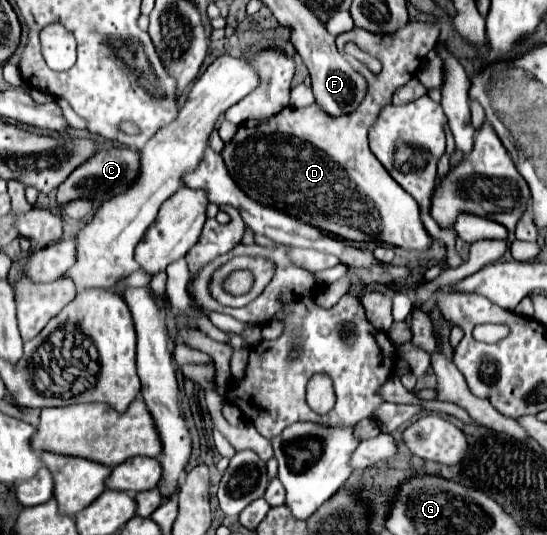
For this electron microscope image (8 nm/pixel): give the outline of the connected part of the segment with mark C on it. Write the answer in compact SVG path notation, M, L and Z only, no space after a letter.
M110 148L110 150L100 150L98 154L94 154L90 158L90 162L84 162L82 166L78 166L60 186L56 192L58 204L62 202L70 202L76 198L90 198L98 204L102 204L106 198L116 196L118 192L122 192L126 186L132 184L132 180L138 176L138 168L140 168L140 160L138 160L138 152L130 150L130 148Z

